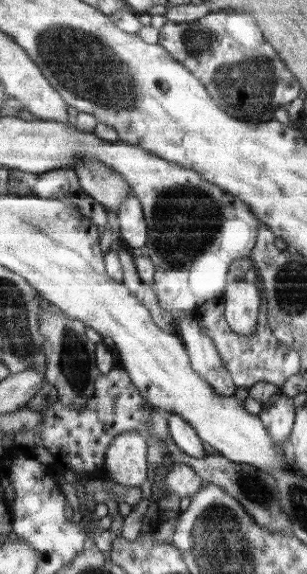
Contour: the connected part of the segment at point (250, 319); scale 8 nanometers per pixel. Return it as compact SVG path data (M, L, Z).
M234 277L225 301L228 320L236 332L254 335L260 329L264 296L259 284Z

